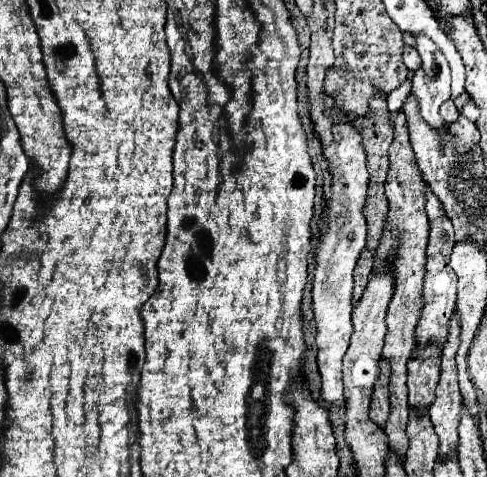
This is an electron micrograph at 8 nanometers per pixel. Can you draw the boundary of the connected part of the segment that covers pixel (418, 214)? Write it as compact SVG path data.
M402 110L390 112L390 122L394 126L394 142L390 146L390 172L386 178L386 198L390 202L388 220L386 220L386 232L380 244L380 250L376 250L376 266L374 274L388 264L388 256L394 256L394 296L386 314L388 332L384 338L384 350L382 356L392 366L390 376L390 416L384 426L384 432L388 436L388 446L400 456L404 456L404 450L408 448L406 438L406 420L408 420L408 390L406 390L406 362L414 350L416 336L414 328L420 318L422 310L422 278L424 278L424 266L426 266L426 242L428 242L428 216L424 210L426 204L426 182L422 180L420 168L416 166L416 158L408 140L408 128L406 128L406 116Z

